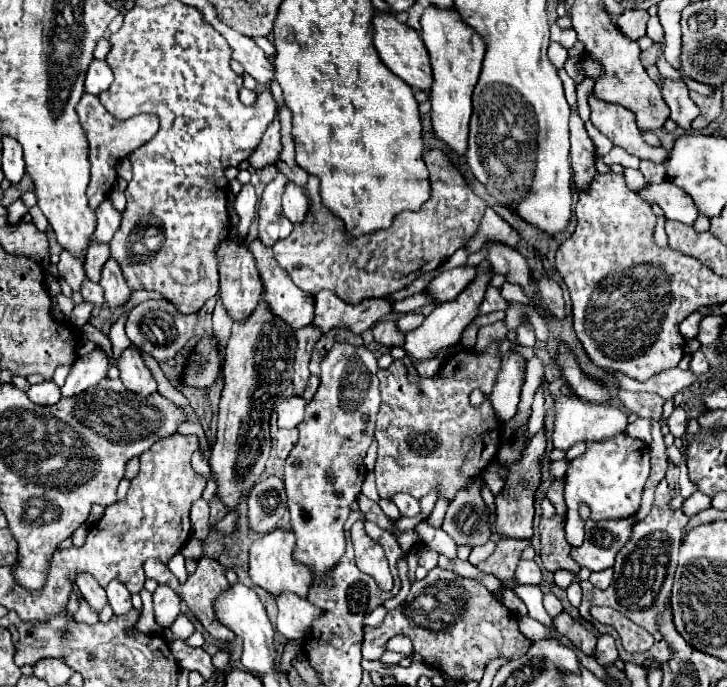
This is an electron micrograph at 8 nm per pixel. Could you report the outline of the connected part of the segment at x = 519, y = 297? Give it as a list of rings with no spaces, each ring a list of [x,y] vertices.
[[[505,282],[502,285],[502,296],[504,296],[506,300],[520,302],[520,304],[524,304],[524,306],[530,306],[530,298],[524,294],[522,286],[516,286],[516,284],[512,284],[512,282]]]

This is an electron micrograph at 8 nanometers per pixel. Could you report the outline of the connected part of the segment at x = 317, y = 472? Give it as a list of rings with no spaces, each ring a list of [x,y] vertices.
[[[334,344],[332,352],[320,362],[320,370],[320,386],[306,404],[306,416],[298,426],[300,440],[284,466],[292,532],[296,534],[294,560],[310,568],[310,586],[318,578],[326,578],[346,552],[344,524],[362,490],[366,476],[364,458],[374,440],[380,410],[378,366],[374,354],[364,344]]]

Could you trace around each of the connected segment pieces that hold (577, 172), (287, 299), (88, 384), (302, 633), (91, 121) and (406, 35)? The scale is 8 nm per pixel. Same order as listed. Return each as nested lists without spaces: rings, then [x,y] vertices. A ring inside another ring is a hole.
[[[578,114],[570,116],[570,160],[574,172],[574,188],[576,192],[588,190],[592,184],[592,176],[598,176],[596,170],[596,148],[584,128],[584,122]]]
[[[256,238],[254,242],[250,242],[250,252],[256,260],[256,268],[260,272],[262,278],[262,286],[264,286],[264,302],[268,304],[268,308],[274,312],[274,316],[278,316],[280,320],[284,320],[292,330],[300,330],[302,326],[308,326],[314,320],[314,296],[310,296],[308,292],[300,290],[292,278],[288,276],[288,272],[284,272],[278,262],[272,256],[272,248],[260,244],[260,240]]]
[[[96,346],[90,354],[78,358],[74,362],[74,368],[66,378],[66,384],[60,388],[62,396],[70,398],[70,396],[76,396],[76,394],[96,386],[102,378],[106,378],[108,366],[110,366],[108,354],[104,352],[102,346]]]
[[[282,594],[278,598],[276,630],[288,640],[304,640],[312,628],[312,620],[322,614],[323,611],[314,608],[314,604],[308,600],[296,598],[294,594]]]
[[[84,92],[82,100],[78,102],[76,112],[80,116],[80,124],[84,128],[88,144],[90,144],[92,178],[90,178],[90,184],[88,184],[88,200],[90,200],[92,208],[98,208],[98,204],[115,188],[116,164],[124,156],[128,156],[132,150],[136,150],[142,144],[146,144],[156,134],[156,130],[158,130],[158,118],[150,116],[150,114],[140,114],[140,116],[134,116],[134,118],[130,118],[126,122],[118,120],[110,112],[106,112],[106,108],[100,104],[98,96],[92,96],[88,92]]]
[[[378,12],[372,24],[374,24],[374,46],[382,62],[408,86],[428,92],[428,88],[432,88],[432,64],[428,64],[428,50],[424,48],[424,42],[420,40],[418,32],[406,24],[400,24],[394,14],[384,12]]]

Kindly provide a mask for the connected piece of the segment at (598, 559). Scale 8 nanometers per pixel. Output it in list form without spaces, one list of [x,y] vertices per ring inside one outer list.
[[[634,518],[588,522],[590,536],[586,536],[580,548],[572,548],[572,558],[578,566],[592,572],[612,568],[618,550],[630,540],[632,520]]]

